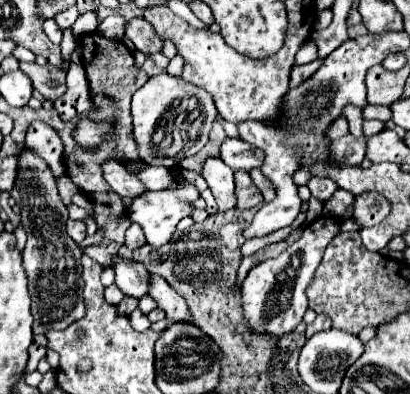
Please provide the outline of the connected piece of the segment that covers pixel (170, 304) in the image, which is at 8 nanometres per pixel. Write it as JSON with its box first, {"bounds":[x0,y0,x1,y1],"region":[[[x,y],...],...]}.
{"bounds":[151,275,193,323],"region":[[[151,275],[151,297],[157,301],[159,309],[167,313],[171,323],[193,323],[187,301],[171,287],[167,287],[167,283],[157,275]]]}

